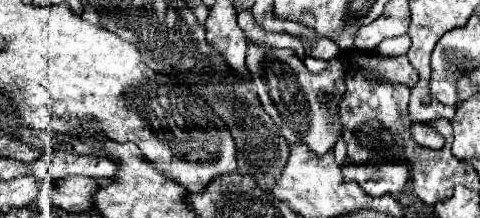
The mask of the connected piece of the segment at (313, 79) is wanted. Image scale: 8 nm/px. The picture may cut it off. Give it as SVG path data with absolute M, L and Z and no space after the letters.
M248 41L246 67L250 71L250 77L256 85L266 113L272 117L272 121L290 145L294 141L304 141L318 155L326 153L330 147L336 145L340 137L338 103L342 101L342 95L334 91L334 79L344 77L342 59L330 59L328 69L324 73L312 75L292 49L260 47Z

